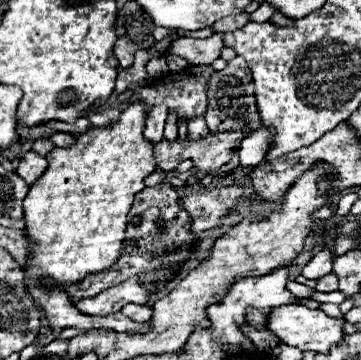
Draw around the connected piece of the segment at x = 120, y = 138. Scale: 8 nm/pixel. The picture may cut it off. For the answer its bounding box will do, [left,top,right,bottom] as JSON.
[24,102,156,334]

